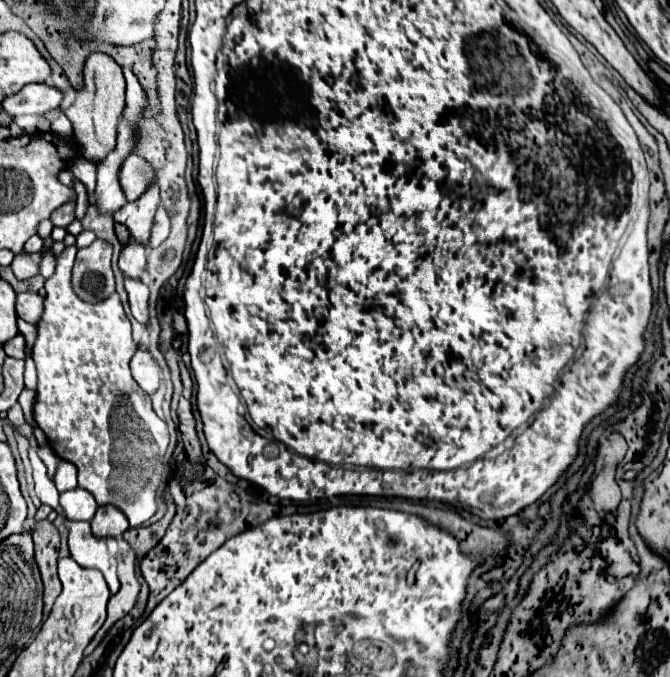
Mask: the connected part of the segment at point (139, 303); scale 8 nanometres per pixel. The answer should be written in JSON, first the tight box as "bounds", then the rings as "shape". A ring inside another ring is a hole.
{"bounds":[125,277,149,325],"shape":[[[125,277],[125,291],[129,295],[129,307],[133,317],[147,325],[147,299],[149,299],[149,289],[141,279],[127,279]]]}

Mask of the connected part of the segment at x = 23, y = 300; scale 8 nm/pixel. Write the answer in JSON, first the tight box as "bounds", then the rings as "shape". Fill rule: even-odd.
{"bounds":[17,293,43,323],"shape":[[[17,293],[17,315],[27,323],[37,323],[43,315],[43,297],[35,293]]]}

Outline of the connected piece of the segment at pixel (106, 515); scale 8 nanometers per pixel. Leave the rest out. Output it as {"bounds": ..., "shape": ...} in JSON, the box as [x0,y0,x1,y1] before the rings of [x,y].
{"bounds":[91,505,129,537],"shape":[[[105,505],[99,507],[95,517],[91,519],[91,529],[97,537],[115,537],[123,535],[129,529],[129,523],[123,511],[119,511],[115,505]]]}

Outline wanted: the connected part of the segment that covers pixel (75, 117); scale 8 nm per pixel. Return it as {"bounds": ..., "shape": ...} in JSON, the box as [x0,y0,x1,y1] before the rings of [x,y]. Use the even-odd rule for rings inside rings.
{"bounds":[63,53,125,163],"shape":[[[91,53],[85,61],[85,87],[77,93],[71,107],[67,107],[63,113],[73,123],[73,139],[81,149],[81,155],[91,163],[101,163],[117,143],[117,125],[121,111],[125,107],[125,79],[121,67],[103,53]]]}

